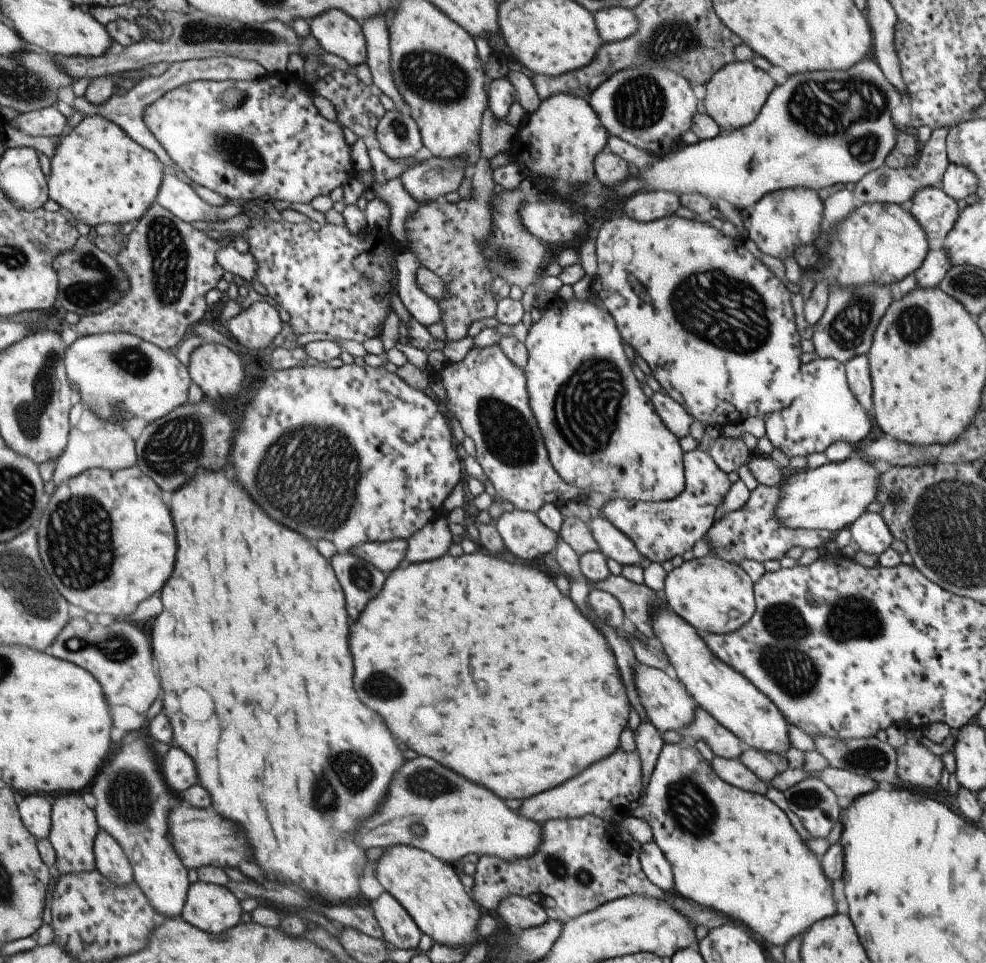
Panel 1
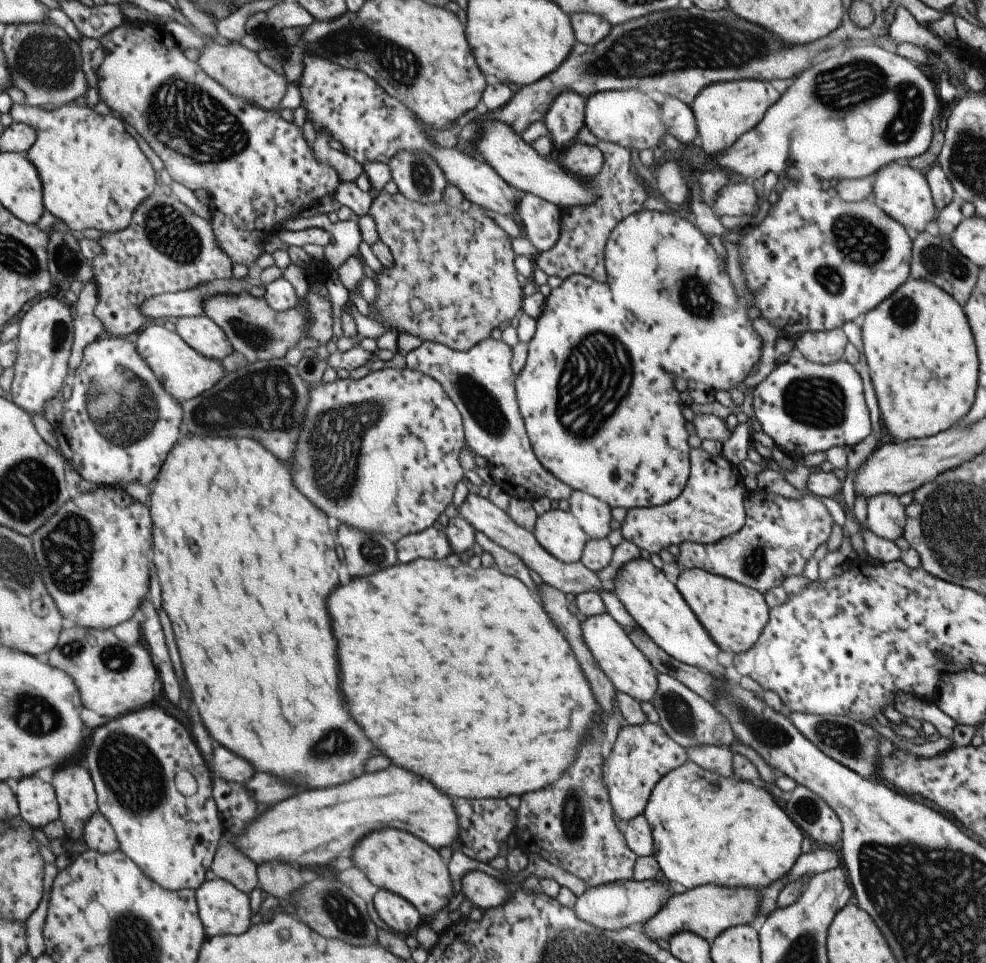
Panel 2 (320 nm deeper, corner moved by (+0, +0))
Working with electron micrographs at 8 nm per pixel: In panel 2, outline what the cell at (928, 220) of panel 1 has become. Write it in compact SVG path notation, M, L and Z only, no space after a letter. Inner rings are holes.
M893 161L877 169L871 178L872 192L870 198L887 216L896 220L901 226L912 226L918 232L931 229L930 225L937 210L922 173L909 165L901 166Z

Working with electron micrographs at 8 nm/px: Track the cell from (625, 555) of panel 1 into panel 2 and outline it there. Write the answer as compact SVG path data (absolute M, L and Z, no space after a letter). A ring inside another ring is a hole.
M572 490L568 496L570 511L578 520L588 539L600 539L609 534L613 524L609 505L589 492Z

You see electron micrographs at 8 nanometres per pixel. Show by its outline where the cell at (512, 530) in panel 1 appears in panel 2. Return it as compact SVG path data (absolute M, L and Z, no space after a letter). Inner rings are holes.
M552 507L536 518L531 534L557 560L574 563L580 560L588 538L571 511Z

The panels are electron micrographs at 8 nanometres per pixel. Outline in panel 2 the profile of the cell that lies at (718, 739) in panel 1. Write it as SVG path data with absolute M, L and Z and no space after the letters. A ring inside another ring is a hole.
M657 673L657 688L649 701L657 712L658 725L663 732L684 749L697 745L726 746L735 740L729 723L716 708L703 700L697 693L689 690L684 684L665 673Z

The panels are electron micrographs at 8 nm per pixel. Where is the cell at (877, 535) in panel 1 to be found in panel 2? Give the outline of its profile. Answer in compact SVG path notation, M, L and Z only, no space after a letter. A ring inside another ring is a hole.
M878 494L870 496L866 504L866 528L879 538L893 541L902 532L905 524L905 507L897 499L899 495Z

